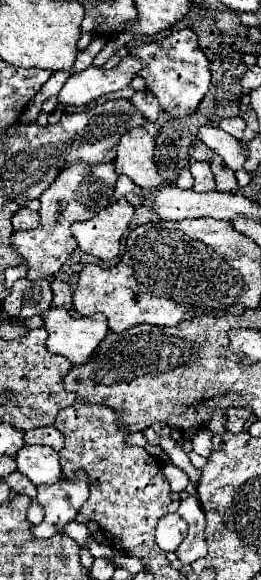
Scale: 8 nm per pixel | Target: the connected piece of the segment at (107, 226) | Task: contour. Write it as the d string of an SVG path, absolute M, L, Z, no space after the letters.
M118 199L108 209L102 209L96 219L74 223L72 235L78 247L102 261L110 261L120 251L120 239L128 229L134 207L126 199Z

